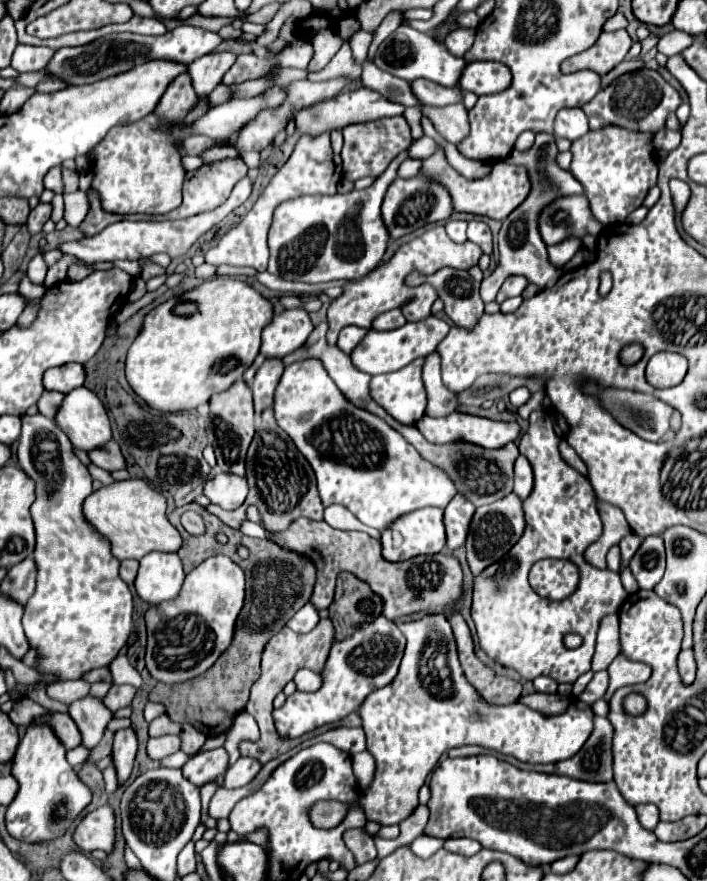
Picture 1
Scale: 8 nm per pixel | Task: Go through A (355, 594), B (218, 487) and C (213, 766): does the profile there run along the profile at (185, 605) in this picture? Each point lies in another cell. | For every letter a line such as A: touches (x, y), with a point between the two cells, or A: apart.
A: apart
B: apart
C: apart

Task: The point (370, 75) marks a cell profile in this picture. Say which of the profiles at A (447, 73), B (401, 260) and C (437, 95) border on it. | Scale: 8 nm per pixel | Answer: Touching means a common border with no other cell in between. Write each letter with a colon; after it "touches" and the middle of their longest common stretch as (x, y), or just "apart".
A: touches (389, 72)
B: apart
C: touches (413, 93)

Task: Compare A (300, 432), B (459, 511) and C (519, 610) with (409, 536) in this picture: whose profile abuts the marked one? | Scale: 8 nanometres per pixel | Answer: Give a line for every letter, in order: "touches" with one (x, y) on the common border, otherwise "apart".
A: touches (412, 511)
B: touches (444, 529)
C: apart

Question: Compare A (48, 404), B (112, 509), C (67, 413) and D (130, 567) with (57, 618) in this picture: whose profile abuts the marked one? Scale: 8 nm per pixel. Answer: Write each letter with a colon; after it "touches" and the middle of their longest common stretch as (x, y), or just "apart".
A: touches (45, 415)
B: touches (97, 529)
C: touches (65, 432)
D: touches (120, 576)

